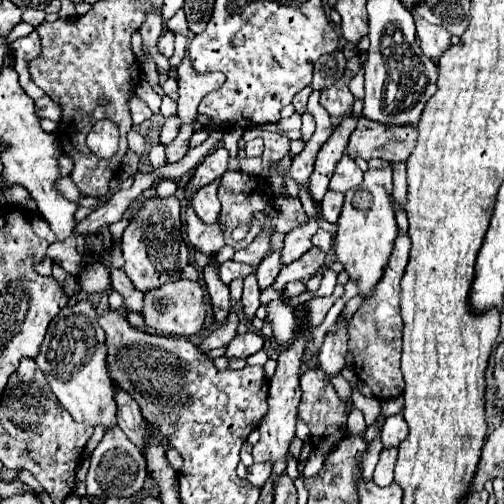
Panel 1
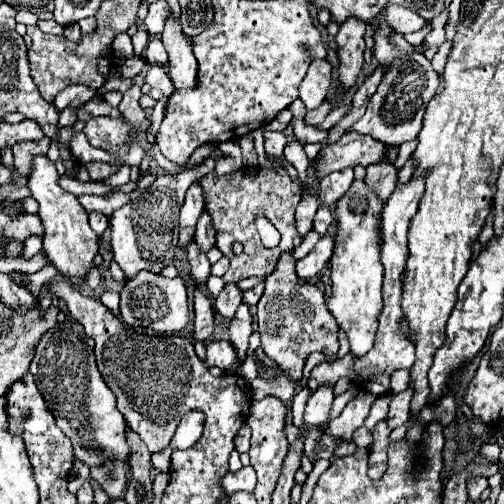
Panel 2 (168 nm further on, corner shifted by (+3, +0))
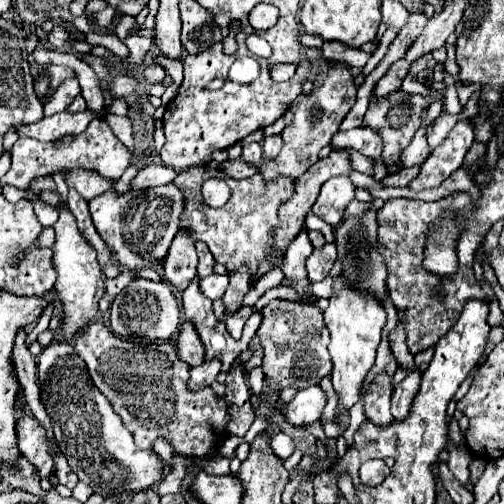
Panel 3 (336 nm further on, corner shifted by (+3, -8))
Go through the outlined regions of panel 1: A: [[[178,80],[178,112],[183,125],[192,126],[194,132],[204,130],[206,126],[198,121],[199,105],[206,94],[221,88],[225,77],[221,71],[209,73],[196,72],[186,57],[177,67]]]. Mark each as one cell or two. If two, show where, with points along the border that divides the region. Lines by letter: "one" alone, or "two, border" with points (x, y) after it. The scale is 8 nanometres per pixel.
A: one

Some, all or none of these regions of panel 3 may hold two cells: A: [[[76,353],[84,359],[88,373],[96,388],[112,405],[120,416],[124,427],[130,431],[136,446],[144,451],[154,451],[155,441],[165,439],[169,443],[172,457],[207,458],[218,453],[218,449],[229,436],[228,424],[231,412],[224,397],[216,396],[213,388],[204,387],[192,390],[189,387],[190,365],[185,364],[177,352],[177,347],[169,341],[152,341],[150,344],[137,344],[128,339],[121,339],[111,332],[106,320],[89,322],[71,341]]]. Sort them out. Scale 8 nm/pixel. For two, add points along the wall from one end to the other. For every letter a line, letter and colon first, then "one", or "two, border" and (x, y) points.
A: one

